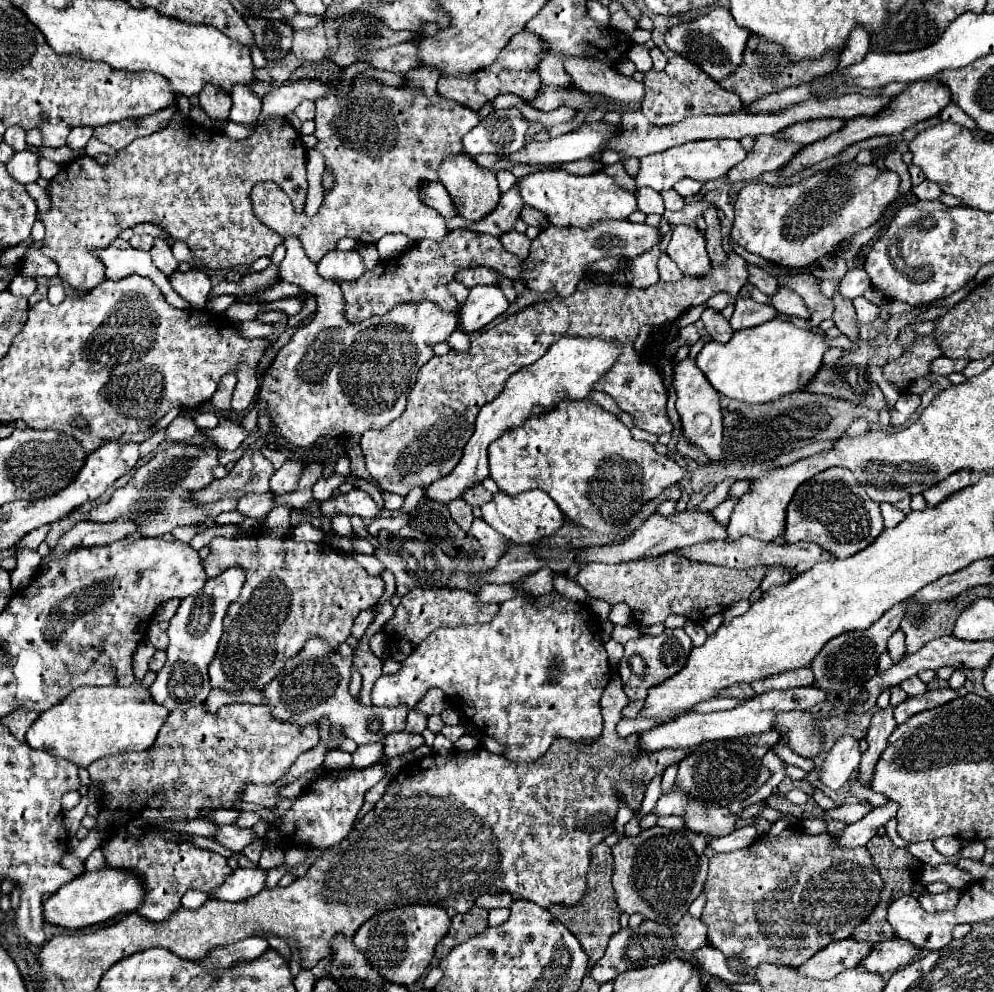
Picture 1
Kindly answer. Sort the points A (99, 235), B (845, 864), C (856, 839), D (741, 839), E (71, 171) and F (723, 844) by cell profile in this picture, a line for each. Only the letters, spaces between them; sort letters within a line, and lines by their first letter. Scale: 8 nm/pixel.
A E
B
C
D F

